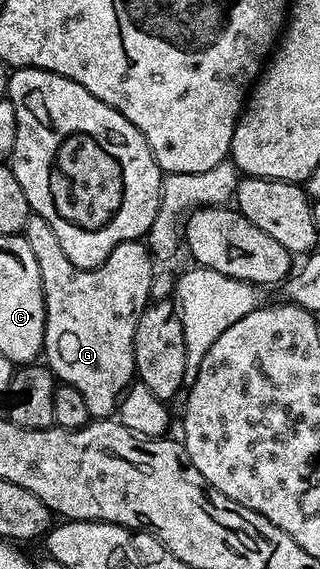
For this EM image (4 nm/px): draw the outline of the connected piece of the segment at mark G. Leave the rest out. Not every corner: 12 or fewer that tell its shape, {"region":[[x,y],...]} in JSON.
{"region":[[40,215],[46,366],[112,418],[153,295],[146,242],[82,271]]}

